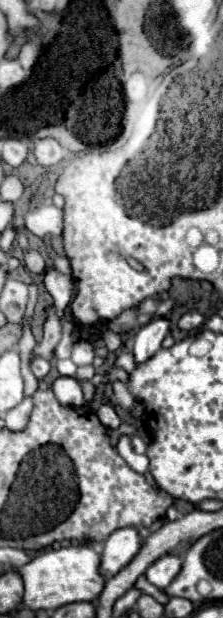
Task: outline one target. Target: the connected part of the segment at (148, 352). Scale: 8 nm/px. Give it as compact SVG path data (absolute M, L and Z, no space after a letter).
M151 320L147 326L141 326L133 340L133 358L135 364L145 364L145 360L153 358L155 352L161 350L163 338L169 334L169 320Z

